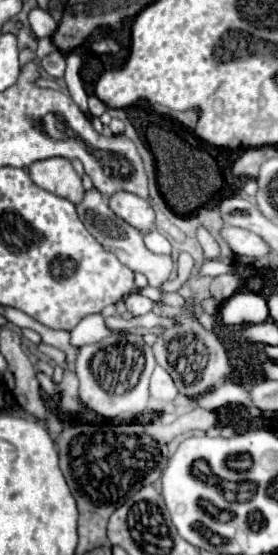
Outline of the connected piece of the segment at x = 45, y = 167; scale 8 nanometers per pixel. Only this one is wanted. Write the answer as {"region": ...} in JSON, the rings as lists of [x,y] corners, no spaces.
{"region":[[[52,157],[52,159],[36,161],[28,171],[30,171],[30,179],[38,187],[42,187],[58,197],[64,197],[74,205],[82,203],[82,197],[84,197],[82,179],[76,175],[76,171],[68,159]]]}

